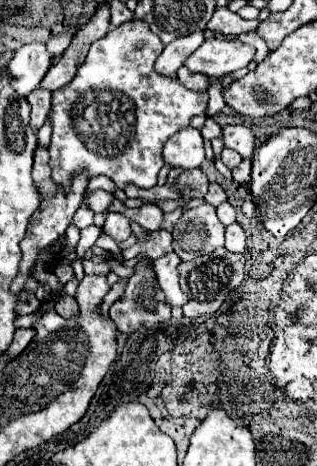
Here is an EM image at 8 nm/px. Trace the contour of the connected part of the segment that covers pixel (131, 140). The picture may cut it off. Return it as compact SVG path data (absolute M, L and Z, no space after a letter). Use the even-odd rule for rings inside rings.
M131 19L95 41L75 79L53 91L49 165L55 183L69 187L73 173L87 167L91 177L107 175L121 189L127 183L143 189L155 187L157 173L163 167L161 149L165 141L189 127L191 117L207 113L207 93L189 91L177 79L155 73L153 65L161 51L163 43L151 33L149 25ZM89 109L91 115L81 121L81 115Z

